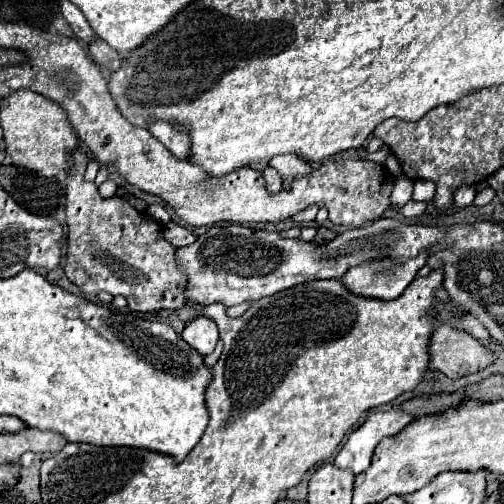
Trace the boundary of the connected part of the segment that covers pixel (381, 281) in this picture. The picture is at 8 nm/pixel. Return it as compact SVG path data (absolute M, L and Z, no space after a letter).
M424 252L406 264L396 264L394 260L374 260L372 264L350 268L340 280L348 290L360 296L392 300L394 296L400 296L414 280L416 272L426 264L426 256L428 254Z

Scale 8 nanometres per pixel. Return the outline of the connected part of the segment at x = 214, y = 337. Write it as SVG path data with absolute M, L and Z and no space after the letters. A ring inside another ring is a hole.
M196 316L192 318L184 332L182 332L182 338L184 342L194 348L198 354L202 356L208 356L214 348L216 348L216 342L218 342L218 328L212 320L204 318L204 316Z

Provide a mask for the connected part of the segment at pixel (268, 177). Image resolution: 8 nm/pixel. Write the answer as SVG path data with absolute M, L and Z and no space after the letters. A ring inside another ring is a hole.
M268 166L268 168L262 172L262 176L264 176L264 180L266 180L268 194L278 194L278 192L282 190L282 180L280 180L280 176L278 176L278 172L276 172L274 168Z

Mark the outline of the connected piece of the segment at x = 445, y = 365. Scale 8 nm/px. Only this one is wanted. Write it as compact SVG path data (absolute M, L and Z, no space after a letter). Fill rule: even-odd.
M438 324L432 332L430 364L448 378L462 378L490 366L494 360L494 352L456 326Z

